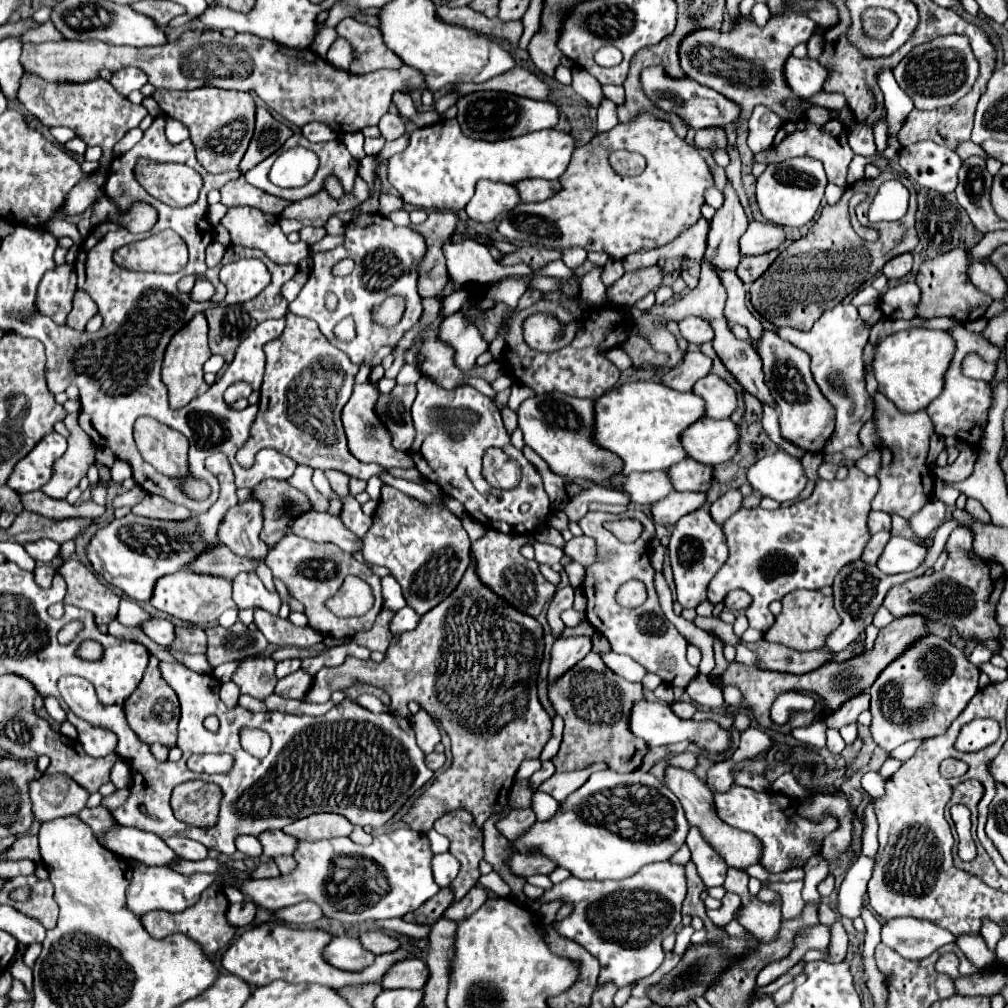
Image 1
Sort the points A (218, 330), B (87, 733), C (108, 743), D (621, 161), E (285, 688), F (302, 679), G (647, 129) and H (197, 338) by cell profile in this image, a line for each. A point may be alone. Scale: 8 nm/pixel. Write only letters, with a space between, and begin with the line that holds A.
A
B C
D
E F
G
H

